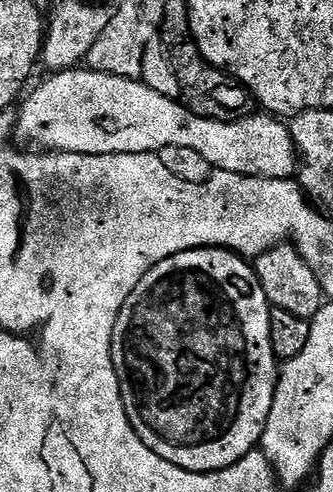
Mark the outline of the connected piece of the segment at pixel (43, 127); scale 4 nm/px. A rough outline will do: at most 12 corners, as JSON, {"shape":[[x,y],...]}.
{"shape":[[86,66],[22,101],[28,145],[73,154],[197,150],[212,169],[289,180],[271,114],[221,122],[142,79]]}

